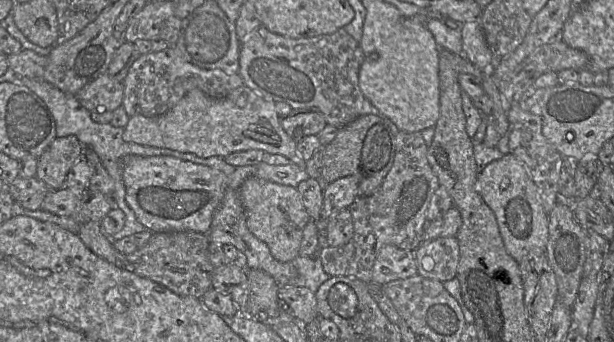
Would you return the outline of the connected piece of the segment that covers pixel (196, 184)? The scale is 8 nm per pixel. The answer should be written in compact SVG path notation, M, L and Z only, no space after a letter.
M172 156L123 157L123 182L125 199L136 218L153 233L172 231L194 231L207 234L211 228L213 214L221 203L227 189L227 177L212 167L196 164Z

